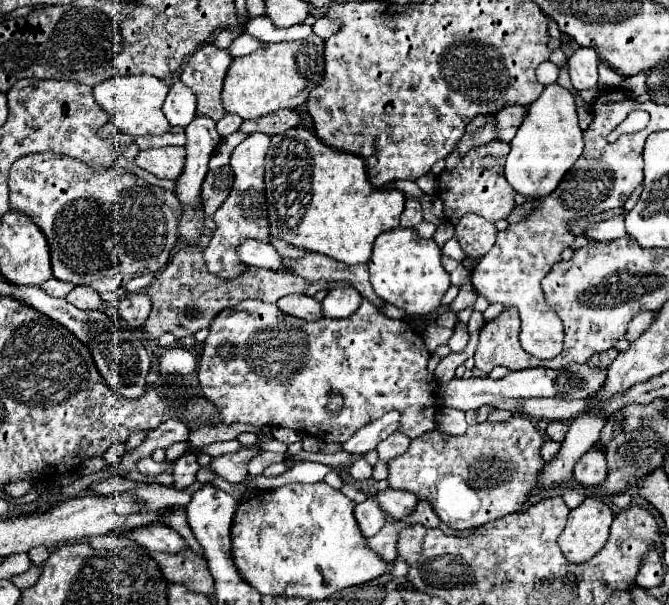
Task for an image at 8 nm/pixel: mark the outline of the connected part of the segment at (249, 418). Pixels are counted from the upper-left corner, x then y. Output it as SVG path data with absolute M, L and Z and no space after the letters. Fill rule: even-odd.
M362 298L360 308L348 318L320 318L312 322L284 314L276 304L244 300L232 310L222 310L208 330L210 334L204 342L198 378L204 396L216 406L224 424L246 422L252 426L284 426L316 436L322 442L338 444L344 444L364 424L378 420L390 410L402 412L400 432L410 438L436 428L434 392L438 384L426 374L430 352L426 350L422 336L410 330L404 320L386 318L372 302L368 302L368 298ZM226 344L232 344L234 348L234 356L228 360L218 354ZM332 390L344 396L344 406L338 418L328 418L324 410L326 396Z

